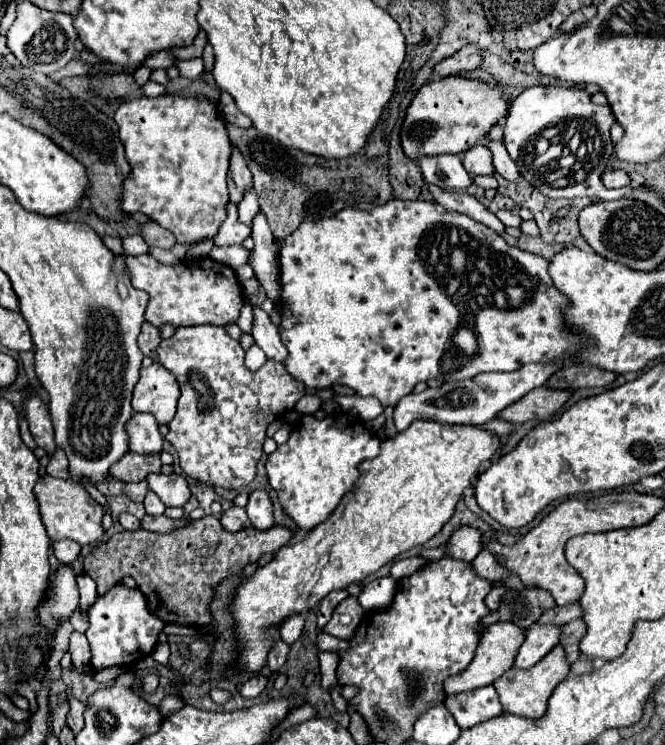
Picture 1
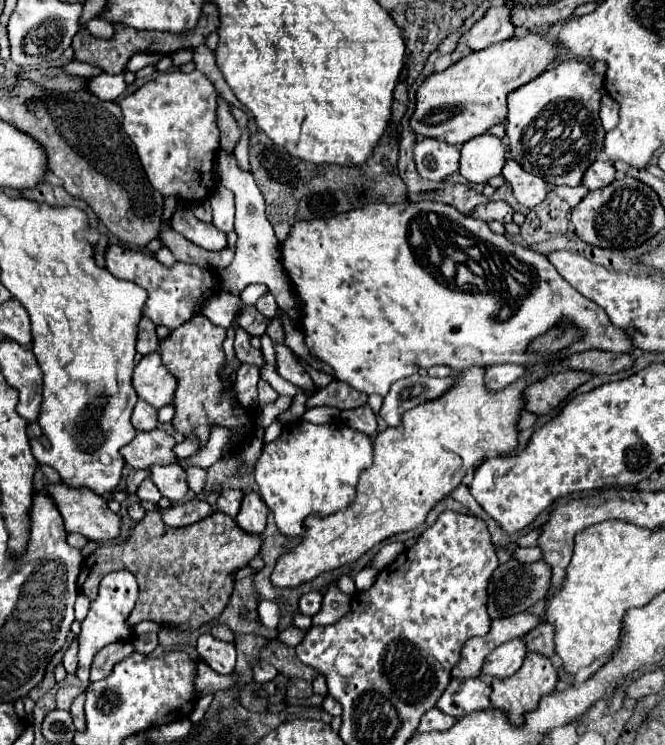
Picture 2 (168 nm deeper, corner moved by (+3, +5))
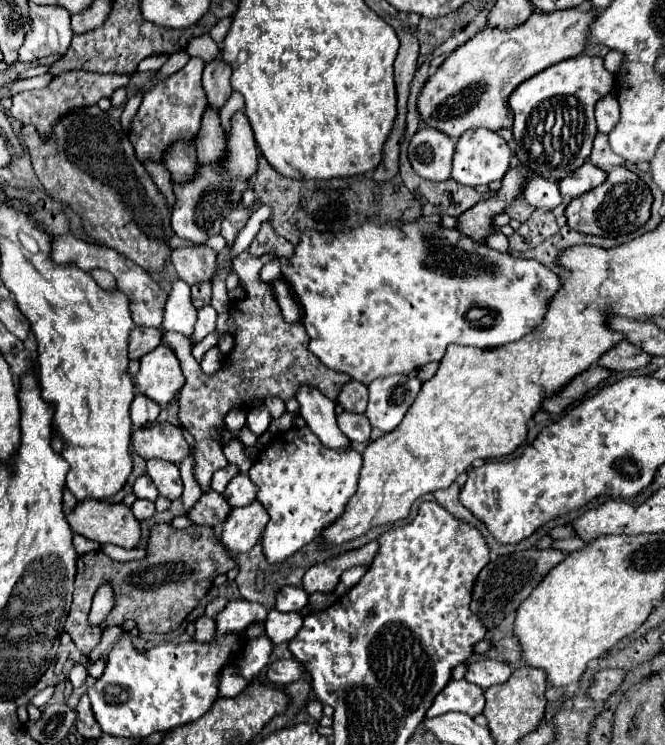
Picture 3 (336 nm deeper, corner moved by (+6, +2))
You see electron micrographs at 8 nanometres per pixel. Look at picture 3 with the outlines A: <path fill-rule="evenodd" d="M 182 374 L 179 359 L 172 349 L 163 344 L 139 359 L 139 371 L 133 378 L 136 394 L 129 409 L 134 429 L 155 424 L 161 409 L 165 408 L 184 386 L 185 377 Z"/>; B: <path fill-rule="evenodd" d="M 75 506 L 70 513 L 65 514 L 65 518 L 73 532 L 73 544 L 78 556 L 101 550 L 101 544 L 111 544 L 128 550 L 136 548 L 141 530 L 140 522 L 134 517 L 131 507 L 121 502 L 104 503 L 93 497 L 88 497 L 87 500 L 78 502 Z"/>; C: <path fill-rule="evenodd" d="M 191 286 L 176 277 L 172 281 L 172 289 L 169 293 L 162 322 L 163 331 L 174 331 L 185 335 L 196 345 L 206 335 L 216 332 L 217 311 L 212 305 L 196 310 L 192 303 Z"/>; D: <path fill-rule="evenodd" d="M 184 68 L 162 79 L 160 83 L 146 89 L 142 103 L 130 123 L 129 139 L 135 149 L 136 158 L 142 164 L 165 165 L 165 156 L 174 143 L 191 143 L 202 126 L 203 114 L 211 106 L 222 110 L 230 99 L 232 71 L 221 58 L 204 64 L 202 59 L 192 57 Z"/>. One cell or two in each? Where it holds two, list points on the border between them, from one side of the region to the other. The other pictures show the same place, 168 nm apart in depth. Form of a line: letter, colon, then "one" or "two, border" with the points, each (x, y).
A: two, border (136, 392), (140, 391), (145, 394), (161, 408)
B: two, border (73, 534), (81, 534), (100, 544)
C: two, border (197, 310), (193, 332), (190, 335), (191, 339)
D: two, border (205, 64), (202, 70), (201, 83), (209, 105)

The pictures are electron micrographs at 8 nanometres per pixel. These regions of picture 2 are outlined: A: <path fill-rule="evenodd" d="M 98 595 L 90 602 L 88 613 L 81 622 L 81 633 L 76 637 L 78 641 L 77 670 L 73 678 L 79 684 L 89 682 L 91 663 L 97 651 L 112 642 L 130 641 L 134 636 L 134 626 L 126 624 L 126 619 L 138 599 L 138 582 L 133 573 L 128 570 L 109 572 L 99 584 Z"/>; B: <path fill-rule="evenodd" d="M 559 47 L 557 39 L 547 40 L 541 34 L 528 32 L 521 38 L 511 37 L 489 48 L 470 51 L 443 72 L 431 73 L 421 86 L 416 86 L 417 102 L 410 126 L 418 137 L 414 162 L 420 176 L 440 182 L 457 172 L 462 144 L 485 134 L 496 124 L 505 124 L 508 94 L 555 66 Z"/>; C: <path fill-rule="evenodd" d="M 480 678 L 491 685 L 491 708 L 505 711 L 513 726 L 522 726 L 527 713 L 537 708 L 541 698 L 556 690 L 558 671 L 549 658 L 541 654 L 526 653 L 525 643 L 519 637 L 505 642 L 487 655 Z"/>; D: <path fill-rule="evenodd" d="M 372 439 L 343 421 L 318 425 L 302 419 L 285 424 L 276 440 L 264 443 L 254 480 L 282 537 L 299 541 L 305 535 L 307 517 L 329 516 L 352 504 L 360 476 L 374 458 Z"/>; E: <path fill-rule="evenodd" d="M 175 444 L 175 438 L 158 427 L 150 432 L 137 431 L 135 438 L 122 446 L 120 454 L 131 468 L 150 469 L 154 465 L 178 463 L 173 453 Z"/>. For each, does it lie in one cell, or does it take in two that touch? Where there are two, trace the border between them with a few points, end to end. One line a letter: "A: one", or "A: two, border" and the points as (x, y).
A: one
B: two, border (418, 139), (436, 137), (458, 148)
C: two, border (526, 653), (520, 666), (513, 673), (506, 677), (494, 677), (489, 682)
D: one
E: one

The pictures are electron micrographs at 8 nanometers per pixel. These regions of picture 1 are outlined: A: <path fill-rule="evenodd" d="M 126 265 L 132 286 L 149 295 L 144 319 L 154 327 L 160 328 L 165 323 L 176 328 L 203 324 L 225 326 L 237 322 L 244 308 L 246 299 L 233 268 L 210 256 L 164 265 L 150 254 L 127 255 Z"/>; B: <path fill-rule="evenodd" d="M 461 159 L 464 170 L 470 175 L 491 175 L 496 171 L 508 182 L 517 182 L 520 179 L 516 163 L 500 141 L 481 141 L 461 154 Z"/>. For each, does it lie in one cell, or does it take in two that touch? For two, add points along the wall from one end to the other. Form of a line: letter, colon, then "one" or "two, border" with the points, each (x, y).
A: one
B: two, border (484, 141), (483, 143), (492, 155), (492, 163), (495, 170)

